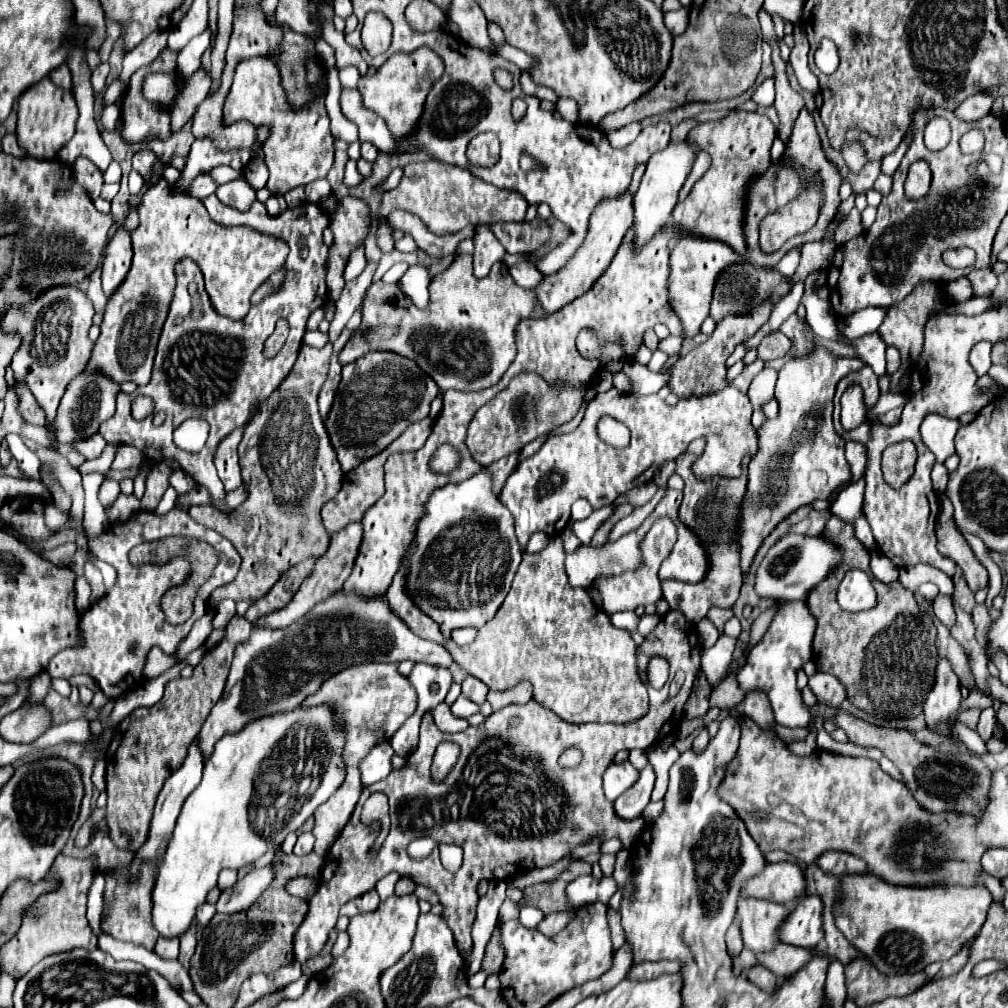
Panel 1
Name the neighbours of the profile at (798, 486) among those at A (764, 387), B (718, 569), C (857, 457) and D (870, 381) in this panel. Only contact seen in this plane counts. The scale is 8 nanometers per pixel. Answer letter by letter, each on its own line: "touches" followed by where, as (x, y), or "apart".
A: touches (775, 384)
B: touches (738, 517)
C: touches (847, 462)
D: touches (848, 374)

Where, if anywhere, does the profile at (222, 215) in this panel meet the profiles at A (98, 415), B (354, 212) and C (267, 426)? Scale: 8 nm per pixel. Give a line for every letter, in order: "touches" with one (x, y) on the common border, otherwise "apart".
A: touches (110, 416)
B: touches (326, 267)
C: touches (285, 377)

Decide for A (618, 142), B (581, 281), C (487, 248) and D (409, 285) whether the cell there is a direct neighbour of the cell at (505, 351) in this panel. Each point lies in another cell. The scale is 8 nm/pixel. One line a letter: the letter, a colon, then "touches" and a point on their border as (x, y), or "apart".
A: apart
B: touches (534, 299)
C: touches (487, 273)
D: touches (412, 300)

